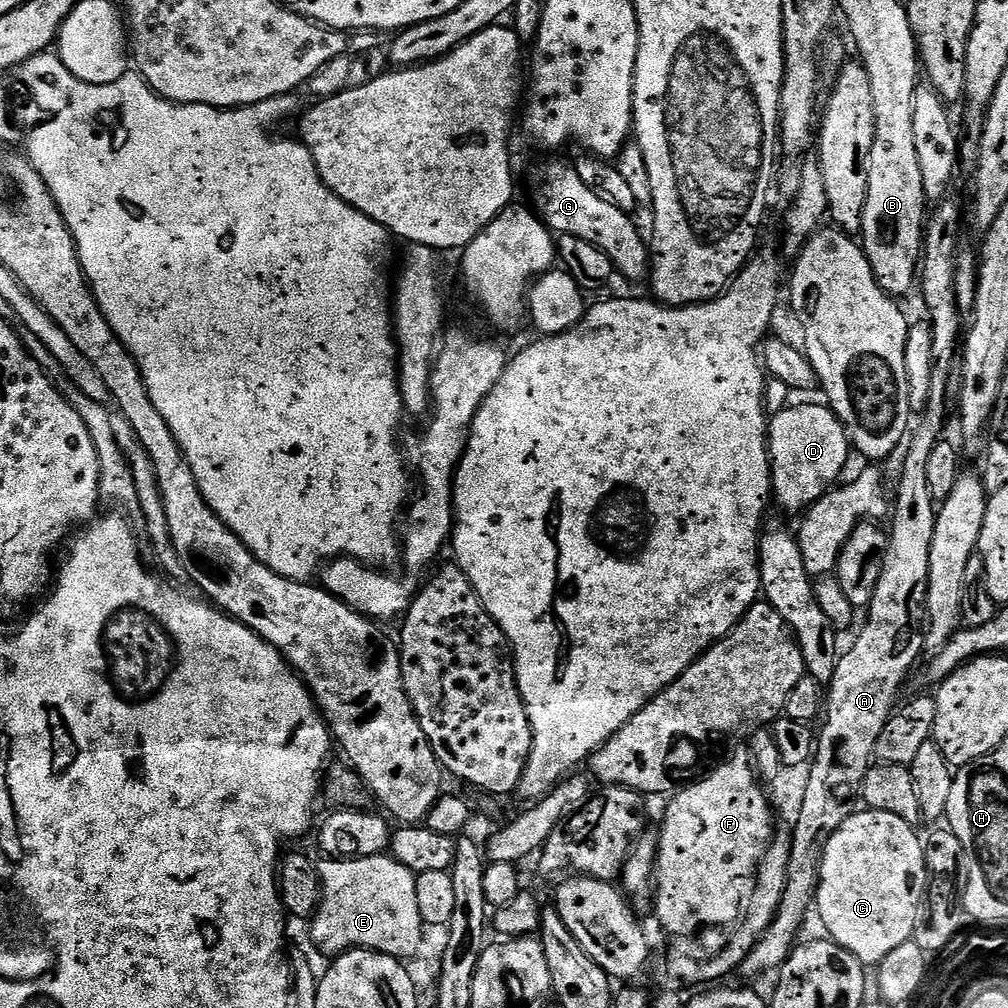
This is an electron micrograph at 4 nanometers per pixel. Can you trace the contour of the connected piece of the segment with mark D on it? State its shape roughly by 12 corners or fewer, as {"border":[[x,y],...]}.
{"border":[[827,403],[769,419],[775,503],[800,514],[841,479],[848,429]]}

